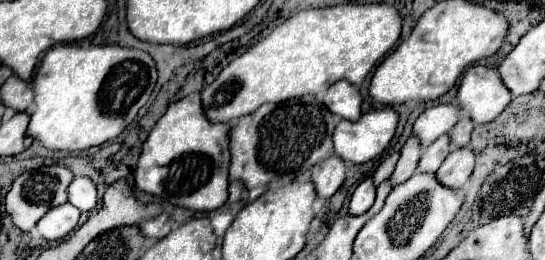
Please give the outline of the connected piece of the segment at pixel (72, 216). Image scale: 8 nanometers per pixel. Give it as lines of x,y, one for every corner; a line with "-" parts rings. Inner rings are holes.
69,202
63,206
55,206
55,210
49,210
39,222
37,222
37,232
45,240
61,240
65,238
79,222
81,210
75,210

